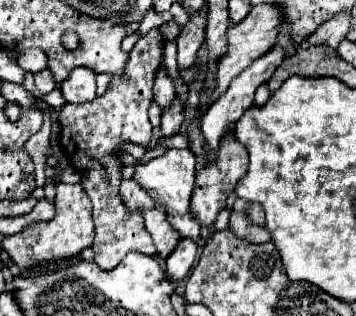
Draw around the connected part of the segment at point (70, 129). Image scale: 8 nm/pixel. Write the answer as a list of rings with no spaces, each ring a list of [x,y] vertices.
[[[151,29],[133,47],[125,69],[127,75],[113,77],[107,93],[91,103],[81,103],[81,105],[67,103],[59,115],[61,123],[59,145],[65,151],[71,165],[83,175],[81,185],[93,203],[95,263],[99,265],[99,269],[105,271],[115,269],[121,263],[121,259],[131,251],[139,251],[145,255],[157,253],[151,235],[147,235],[147,229],[143,227],[143,215],[129,213],[123,207],[119,185],[123,181],[123,161],[121,161],[123,145],[133,143],[147,147],[153,135],[147,111],[149,105],[153,103],[151,89],[155,71],[161,63],[161,49],[163,49],[163,35],[159,29]]]

